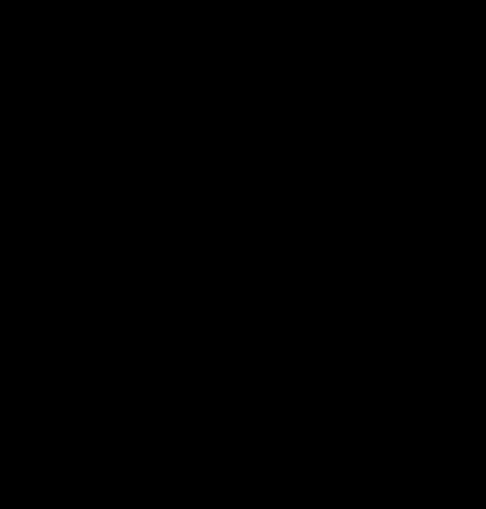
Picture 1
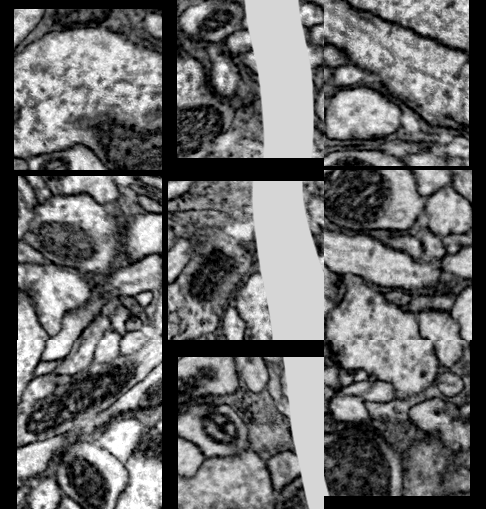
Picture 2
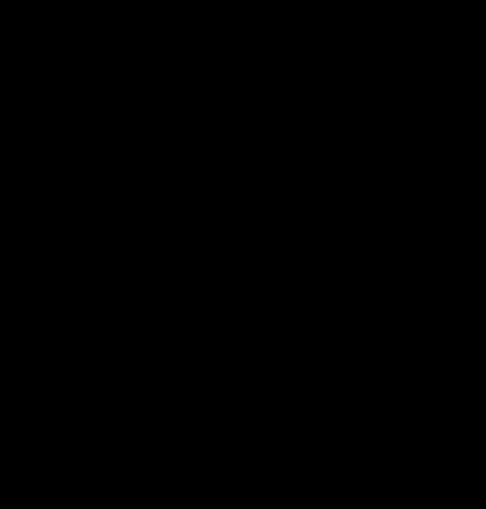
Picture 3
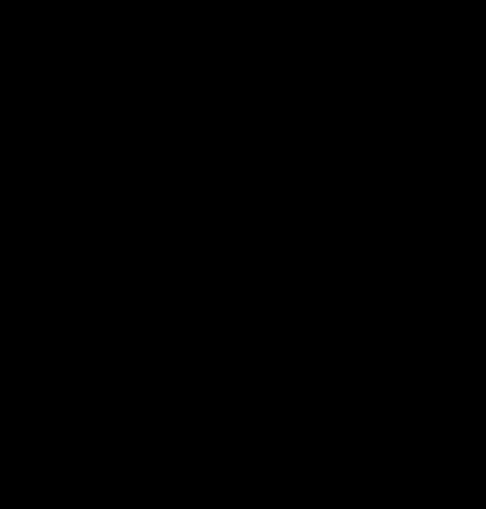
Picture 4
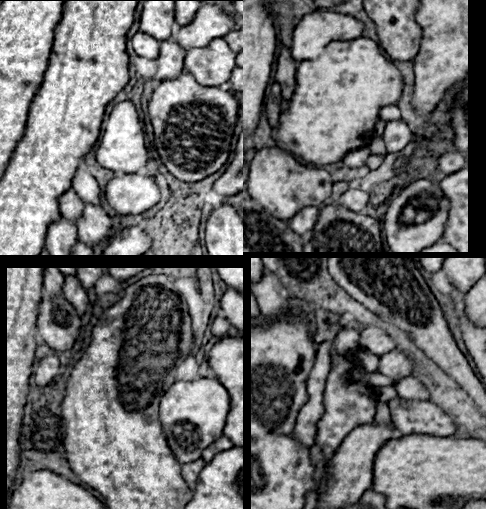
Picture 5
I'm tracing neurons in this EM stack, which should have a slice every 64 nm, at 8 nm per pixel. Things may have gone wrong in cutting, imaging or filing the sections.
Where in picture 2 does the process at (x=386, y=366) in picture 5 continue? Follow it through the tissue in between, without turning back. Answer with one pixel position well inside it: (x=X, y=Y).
(x=106, y=351)

